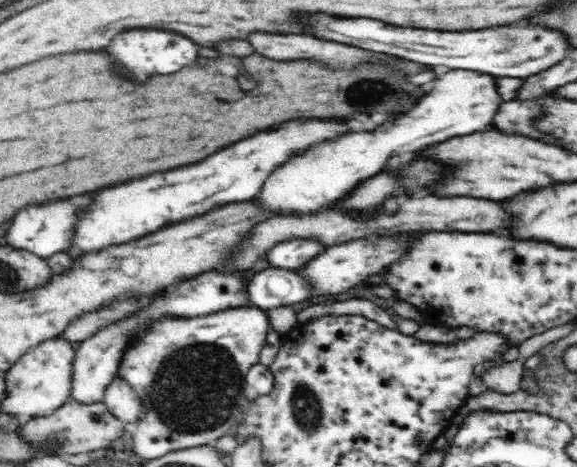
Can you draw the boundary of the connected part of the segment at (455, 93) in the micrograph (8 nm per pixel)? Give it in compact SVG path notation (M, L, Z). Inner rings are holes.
M465 69L447 71L435 79L433 91L423 97L411 113L399 115L399 119L379 125L373 133L355 131L329 143L315 145L305 155L285 163L267 179L257 201L265 209L281 213L313 214L313 211L317 212L317 209L327 205L337 205L337 201L347 197L359 181L379 173L379 169L387 165L389 157L413 153L443 139L471 135L475 131L487 129L493 123L502 100L491 75Z

